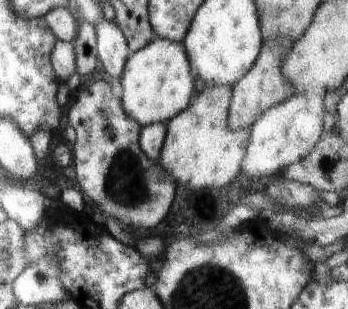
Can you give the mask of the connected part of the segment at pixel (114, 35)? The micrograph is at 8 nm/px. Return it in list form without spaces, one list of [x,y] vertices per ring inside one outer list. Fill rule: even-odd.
[[[100,17],[95,26],[97,58],[102,76],[115,84],[120,79],[127,58],[131,54],[122,29],[116,21]]]

